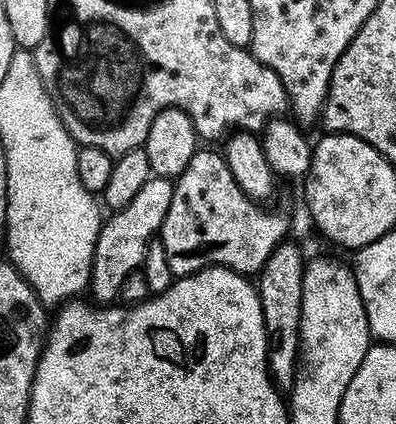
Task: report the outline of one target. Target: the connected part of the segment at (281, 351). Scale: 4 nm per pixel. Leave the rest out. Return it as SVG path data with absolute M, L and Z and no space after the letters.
M292 241L280 243L257 276L257 290L265 317L267 369L280 392L290 392L299 371L299 325L303 312L303 286L308 260Z

